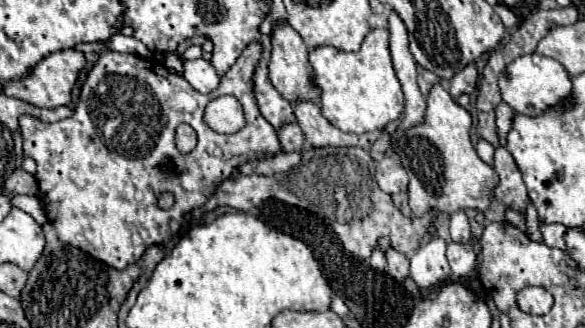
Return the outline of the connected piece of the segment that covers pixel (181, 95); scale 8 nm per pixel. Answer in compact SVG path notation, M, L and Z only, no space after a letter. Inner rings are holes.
M251 41L231 71L221 79L219 87L213 93L203 95L195 91L185 77L171 73L157 59L105 51L87 75L73 117L57 123L43 123L35 117L23 115L19 119L23 131L23 151L37 163L35 177L39 177L39 197L59 241L73 245L91 257L113 265L115 269L125 269L125 265L137 263L145 255L147 247L171 241L179 233L185 215L191 209L201 207L213 195L213 189L217 189L217 185L223 183L239 165L281 153L283 149L277 131L267 119L263 119L253 95L253 75L259 59L261 43ZM219 95L235 95L243 105L247 123L233 135L219 135L203 121L205 105ZM179 123L189 123L197 131L197 147L187 155L179 153L175 147L175 129ZM163 191L169 191L175 197L175 205L169 211L157 207L157 195Z

